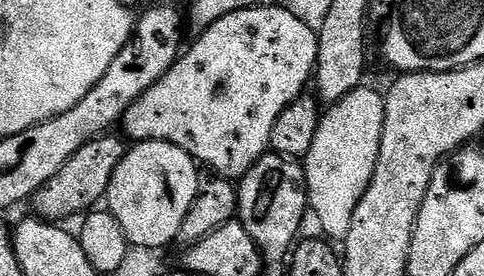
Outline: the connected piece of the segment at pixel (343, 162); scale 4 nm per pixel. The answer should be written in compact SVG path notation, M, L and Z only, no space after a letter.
M361 84L323 113L316 128L316 140L306 153L306 197L309 209L318 217L318 226L331 243L345 243L356 204L364 196L376 168L380 152L380 132L384 128L385 97L369 84Z

